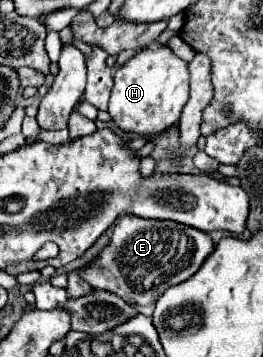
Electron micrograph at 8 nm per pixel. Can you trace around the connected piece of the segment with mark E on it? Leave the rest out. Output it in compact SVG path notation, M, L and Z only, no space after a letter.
M124 215L114 227L110 243L104 245L90 263L82 265L86 267L82 279L92 283L94 289L116 293L126 303L132 303L142 315L152 315L156 299L168 287L190 279L214 249L212 245L210 235L194 227Z

